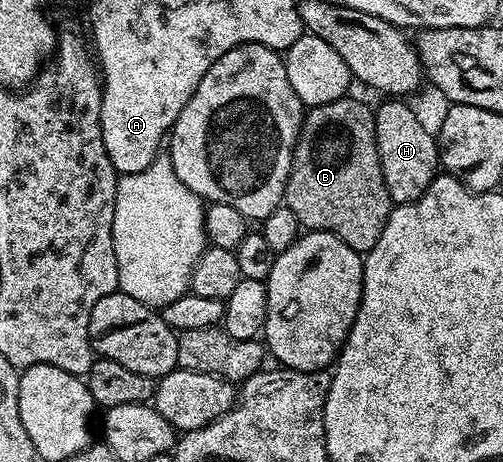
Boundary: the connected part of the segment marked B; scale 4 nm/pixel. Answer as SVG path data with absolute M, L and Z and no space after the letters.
M353 95L340 97L335 103L312 106L304 114L293 148L283 202L295 211L302 230L333 233L362 255L379 243L389 213L395 208L387 183L383 183L373 114L372 108L356 101Z

